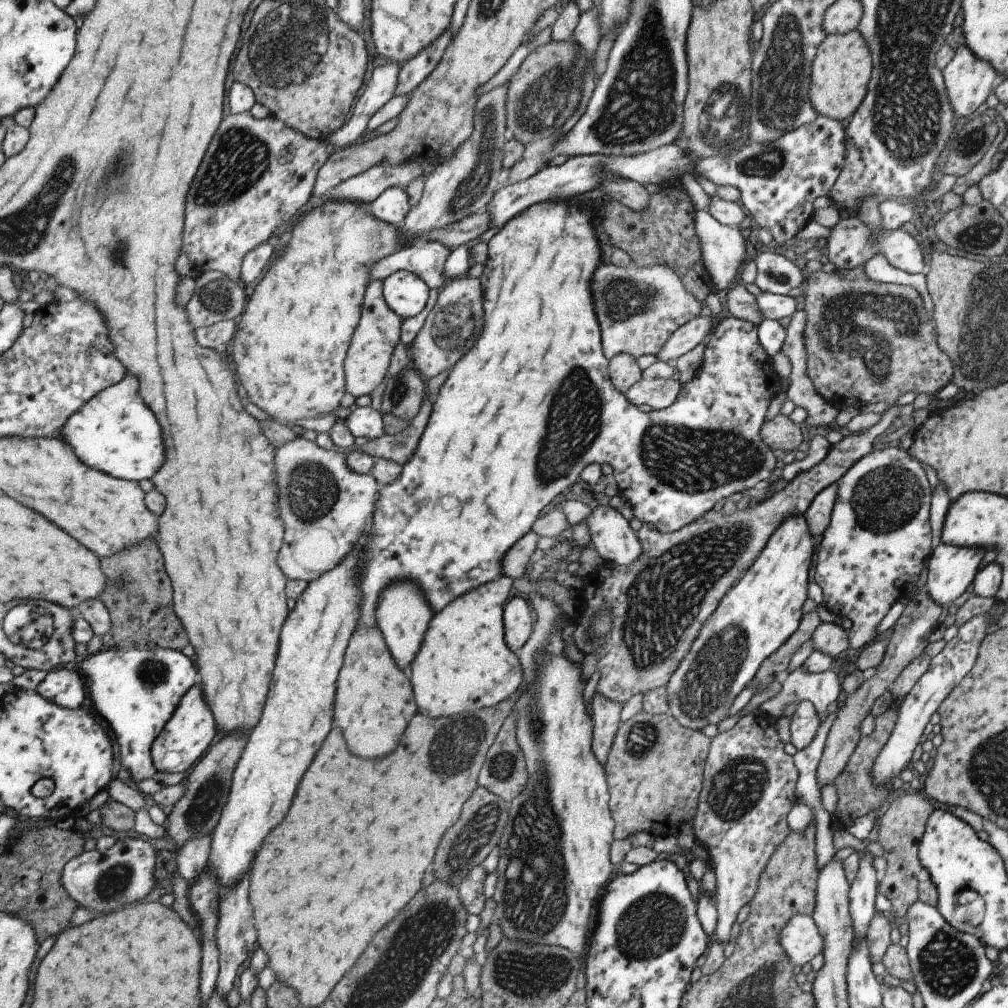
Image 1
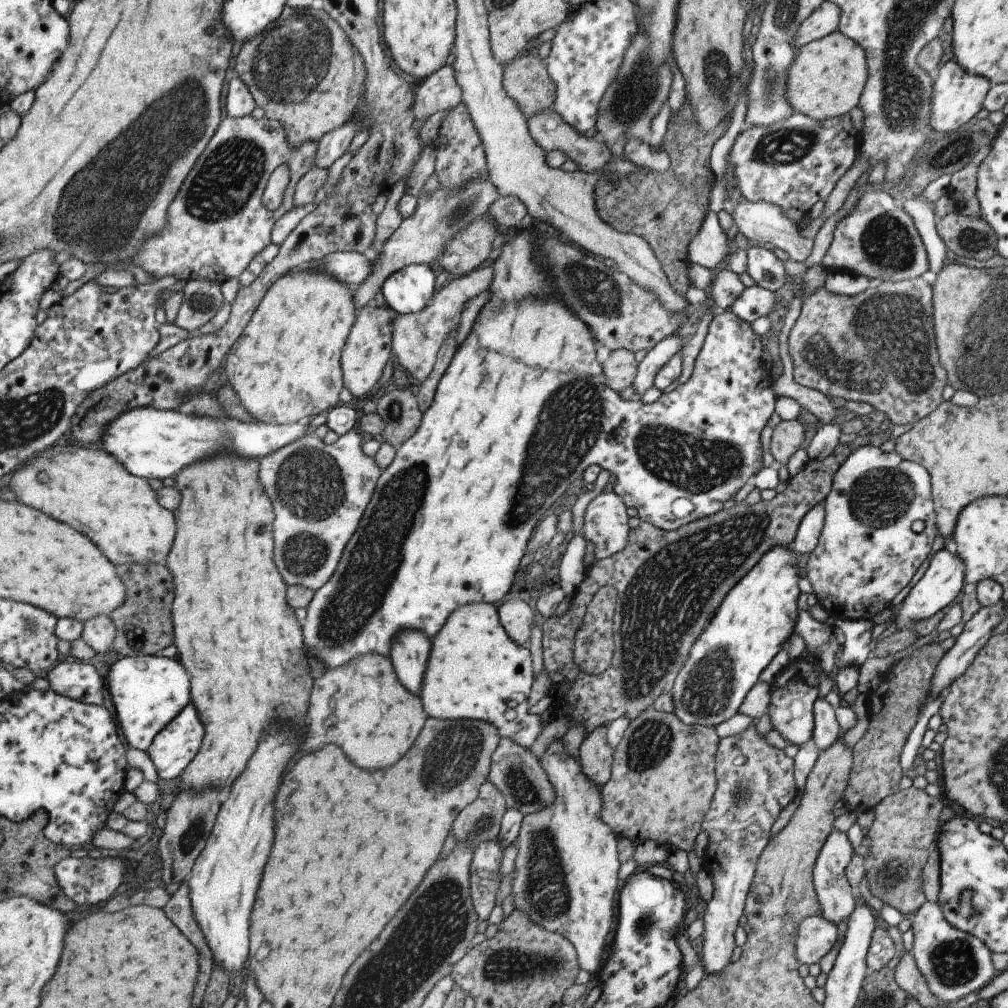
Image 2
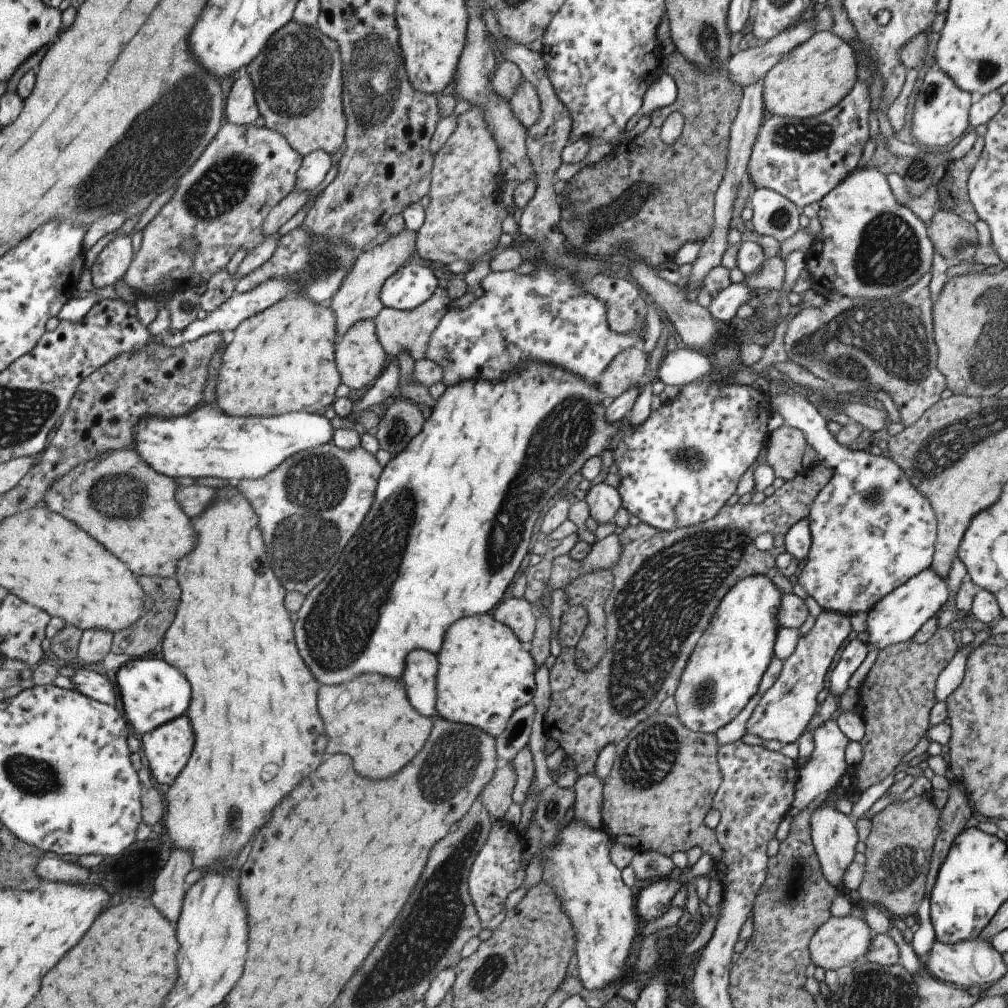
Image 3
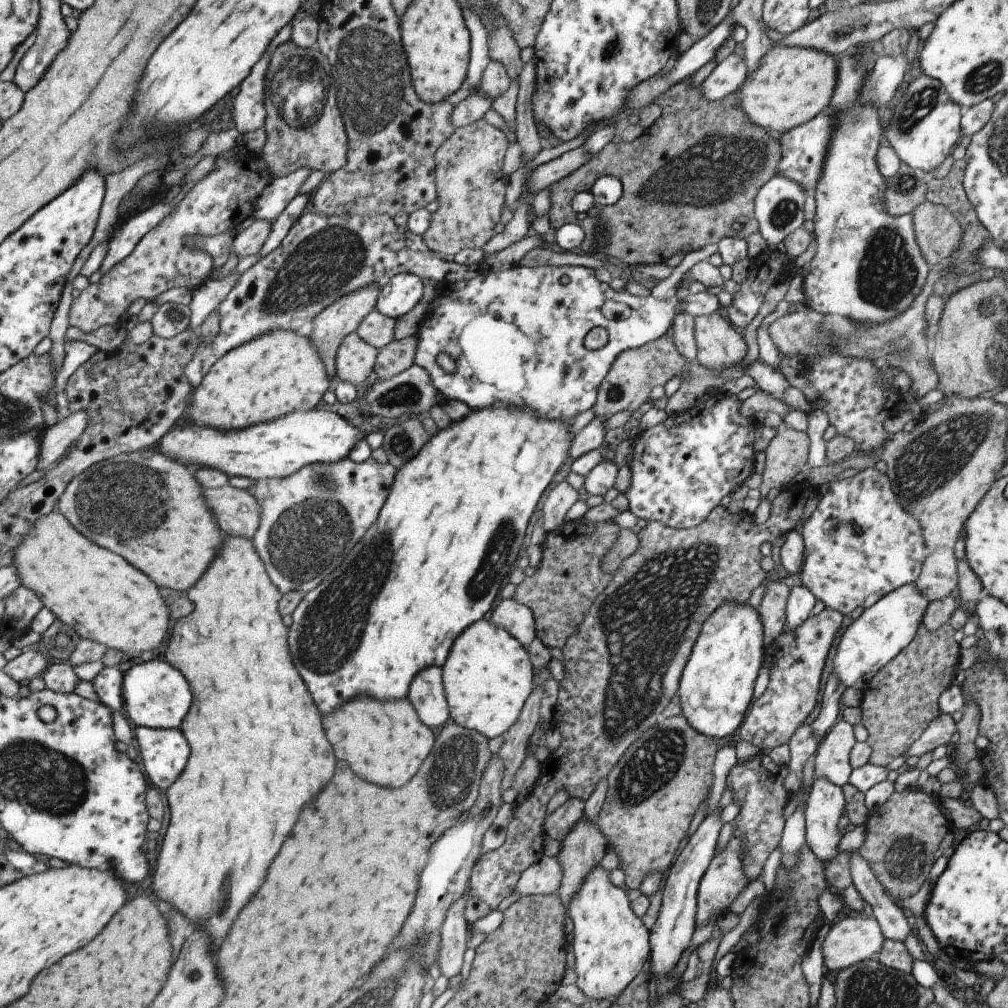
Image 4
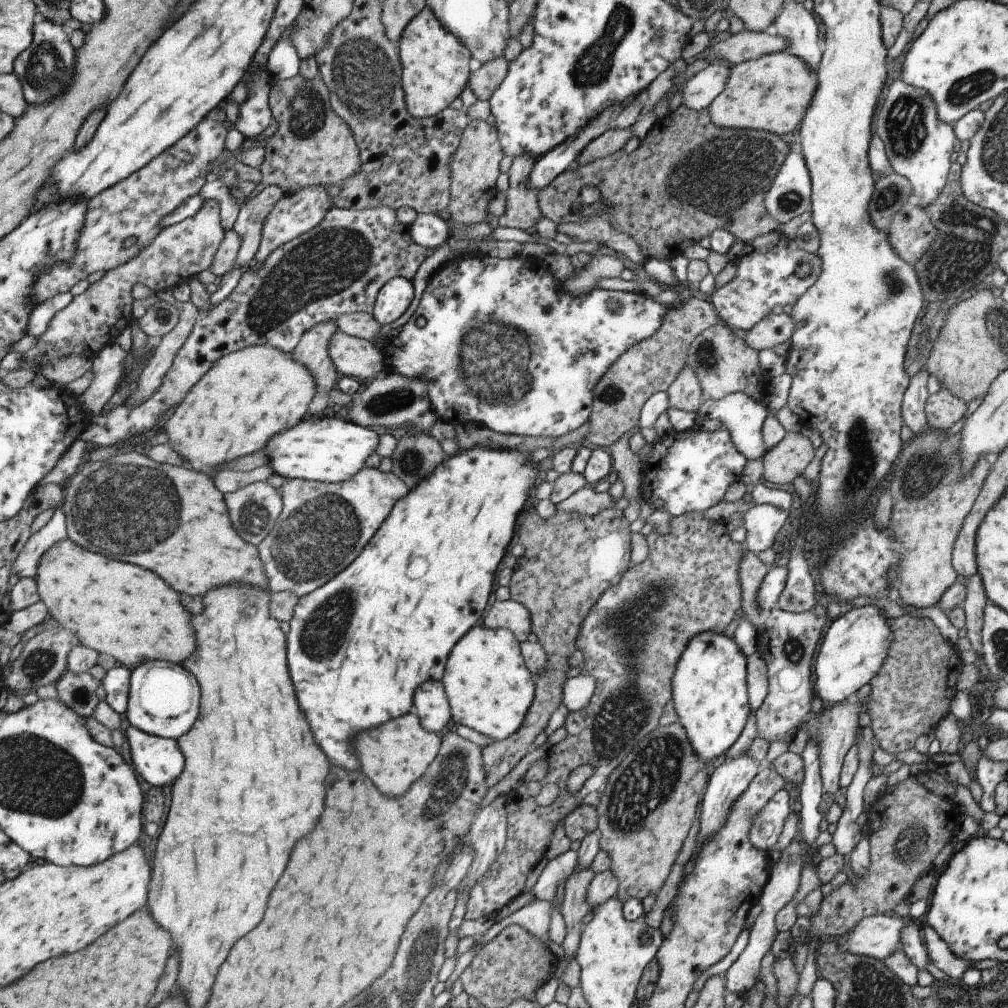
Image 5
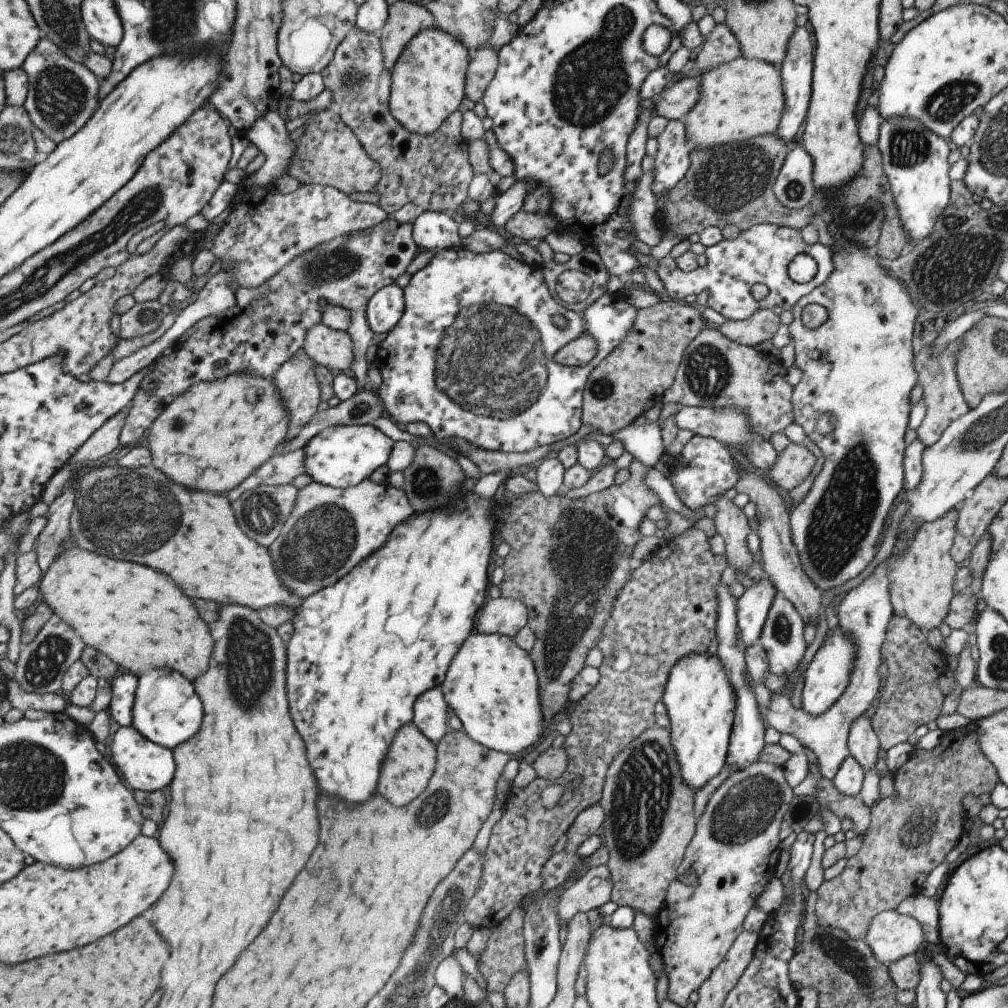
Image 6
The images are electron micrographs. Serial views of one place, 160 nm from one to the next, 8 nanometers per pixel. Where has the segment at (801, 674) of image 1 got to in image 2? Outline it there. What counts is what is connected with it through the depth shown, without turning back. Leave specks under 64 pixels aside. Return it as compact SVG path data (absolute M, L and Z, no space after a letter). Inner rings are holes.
M817 697L814 700L812 714L814 716L812 739L819 750L822 751L839 736L841 730L835 720L833 708L823 697Z

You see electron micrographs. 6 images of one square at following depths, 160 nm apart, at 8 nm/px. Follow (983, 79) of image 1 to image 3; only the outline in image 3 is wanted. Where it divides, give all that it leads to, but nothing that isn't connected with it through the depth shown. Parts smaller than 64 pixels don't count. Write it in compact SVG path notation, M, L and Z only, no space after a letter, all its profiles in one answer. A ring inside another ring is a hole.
M932 66L923 76L923 82L919 88L913 105L911 116L911 135L915 144L924 144L928 148L945 147L955 139L960 139L969 129L968 112L973 104L973 98L968 92L955 86L955 83L938 66Z

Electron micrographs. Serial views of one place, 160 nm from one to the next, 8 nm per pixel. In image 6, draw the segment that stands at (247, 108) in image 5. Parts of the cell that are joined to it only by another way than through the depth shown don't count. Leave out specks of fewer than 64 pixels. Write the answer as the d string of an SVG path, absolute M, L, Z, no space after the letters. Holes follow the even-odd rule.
M269 111L254 122L246 138L264 154L264 163L256 173L249 174L239 183L239 192L245 187L271 184L283 174L288 174L288 164L294 151L294 141L287 140L285 122L277 111Z

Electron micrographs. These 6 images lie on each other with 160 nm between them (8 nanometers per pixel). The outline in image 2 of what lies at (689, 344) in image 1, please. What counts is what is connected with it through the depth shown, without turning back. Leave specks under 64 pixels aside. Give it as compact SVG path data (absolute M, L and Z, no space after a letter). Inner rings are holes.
M673 333L662 338L653 348L650 348L636 368L636 377L632 382L636 395L641 396L647 388L652 386L657 371L673 356L680 352L684 343L682 338Z

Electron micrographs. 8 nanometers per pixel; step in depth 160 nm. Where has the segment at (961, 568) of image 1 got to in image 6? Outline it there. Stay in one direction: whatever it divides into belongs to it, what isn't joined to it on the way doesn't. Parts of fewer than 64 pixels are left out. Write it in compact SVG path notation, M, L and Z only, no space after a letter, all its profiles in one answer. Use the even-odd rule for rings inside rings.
M838 626L829 630L803 673L803 687L800 695L800 707L808 715L818 715L825 712L845 690L854 660L856 659L856 646L839 632Z

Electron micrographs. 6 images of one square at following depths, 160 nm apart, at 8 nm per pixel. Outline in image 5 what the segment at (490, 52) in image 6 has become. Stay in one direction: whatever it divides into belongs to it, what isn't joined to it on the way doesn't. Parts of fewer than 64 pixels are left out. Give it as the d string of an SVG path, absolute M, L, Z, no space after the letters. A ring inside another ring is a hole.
M503 57L480 64L468 79L468 86L480 101L486 101L501 84L508 71L508 62Z

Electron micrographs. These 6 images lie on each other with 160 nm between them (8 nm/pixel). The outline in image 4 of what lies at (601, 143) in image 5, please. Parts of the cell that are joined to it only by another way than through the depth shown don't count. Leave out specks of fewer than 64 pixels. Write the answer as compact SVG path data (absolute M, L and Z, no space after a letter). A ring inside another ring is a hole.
M580 146L572 151L562 153L542 165L538 165L528 176L528 192L534 196L540 190L549 187L550 184L566 177L592 156Z

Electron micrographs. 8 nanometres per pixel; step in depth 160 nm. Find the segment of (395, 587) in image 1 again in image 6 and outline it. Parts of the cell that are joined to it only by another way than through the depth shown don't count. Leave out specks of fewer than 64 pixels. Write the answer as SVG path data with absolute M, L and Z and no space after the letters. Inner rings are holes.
M431 688L419 696L413 704L413 724L417 730L437 744L438 740L449 730L445 725L447 718L447 703L440 688Z

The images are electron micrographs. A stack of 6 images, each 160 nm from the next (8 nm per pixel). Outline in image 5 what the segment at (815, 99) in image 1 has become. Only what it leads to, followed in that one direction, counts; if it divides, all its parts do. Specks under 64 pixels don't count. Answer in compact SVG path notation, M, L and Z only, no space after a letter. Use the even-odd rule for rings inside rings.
M783 50L731 65L723 90L711 101L707 110L712 124L727 129L753 129L776 135L786 135L802 120L817 86L816 70L812 71L801 59Z

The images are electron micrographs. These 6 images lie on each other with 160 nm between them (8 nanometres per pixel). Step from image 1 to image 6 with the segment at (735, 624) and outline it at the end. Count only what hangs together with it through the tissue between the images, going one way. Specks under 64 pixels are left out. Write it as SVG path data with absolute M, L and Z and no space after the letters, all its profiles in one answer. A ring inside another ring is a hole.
M703 652L683 655L670 668L660 701L665 705L669 719L670 743L676 754L680 775L688 787L694 788L694 792L715 776L724 765L728 738L733 724L734 698L735 695L724 671L724 666L716 654Z

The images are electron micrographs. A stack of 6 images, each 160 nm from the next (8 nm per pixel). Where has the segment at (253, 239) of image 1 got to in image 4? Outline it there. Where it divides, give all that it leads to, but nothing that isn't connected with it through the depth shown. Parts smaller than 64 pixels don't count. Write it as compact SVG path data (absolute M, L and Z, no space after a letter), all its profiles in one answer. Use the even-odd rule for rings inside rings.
M238 144L230 150L229 158L225 156L215 156L214 169L198 180L176 204L176 207L155 227L150 230L137 245L132 255L129 255L123 262L120 262L109 274L103 275L98 283L91 283L74 298L72 304L72 313L70 314L70 323L75 328L83 332L93 332L101 326L114 324L123 326L129 318L127 310L137 298L145 298L152 301L161 296L163 292L185 286L190 290L203 285L208 279L211 270L213 270L213 258L211 254L202 251L194 251L186 246L185 241L188 236L195 235L220 235L235 230L235 226L242 220L247 220L256 211L256 204L259 195L265 190L266 186L275 178L268 168L268 160L265 161L261 155L248 153L245 144Z

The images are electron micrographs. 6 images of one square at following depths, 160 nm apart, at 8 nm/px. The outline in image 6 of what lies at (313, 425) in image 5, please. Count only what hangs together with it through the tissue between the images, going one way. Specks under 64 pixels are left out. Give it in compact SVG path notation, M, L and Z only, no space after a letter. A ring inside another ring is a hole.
M337 425L315 433L303 446L304 473L316 483L330 487L345 488L367 479L371 471L386 463L393 441L373 425Z

